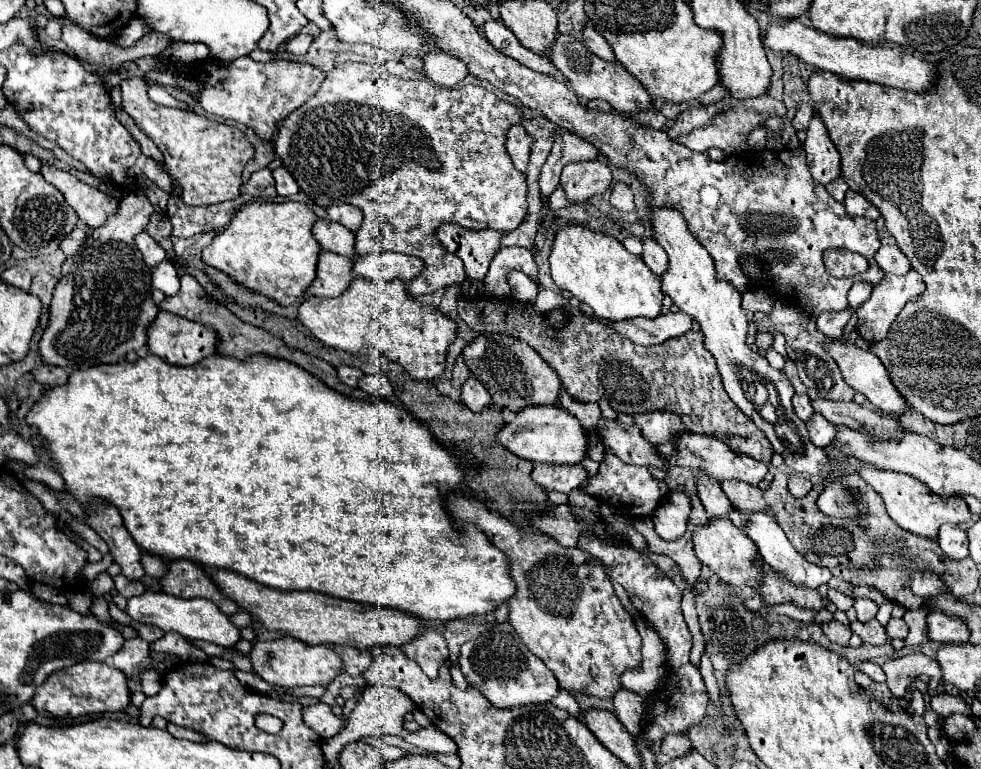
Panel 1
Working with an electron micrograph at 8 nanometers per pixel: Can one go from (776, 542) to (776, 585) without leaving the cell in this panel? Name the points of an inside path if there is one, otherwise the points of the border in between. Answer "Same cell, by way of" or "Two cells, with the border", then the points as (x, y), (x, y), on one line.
Two cells, with the border (762, 563), (768, 563), (777, 573), (787, 577), (792, 584), (816, 589)

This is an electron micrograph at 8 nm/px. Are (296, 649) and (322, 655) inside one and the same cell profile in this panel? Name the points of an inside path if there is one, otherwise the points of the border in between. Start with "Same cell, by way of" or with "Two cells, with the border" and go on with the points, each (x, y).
Same cell, by way of (308, 656)

